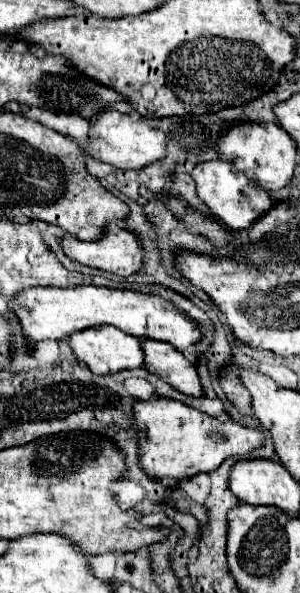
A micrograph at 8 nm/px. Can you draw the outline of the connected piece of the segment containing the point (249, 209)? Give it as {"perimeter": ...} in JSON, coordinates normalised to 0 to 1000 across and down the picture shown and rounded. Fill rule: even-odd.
{"perimeter":[[[710,268],[710,272],[663,275],[637,288],[637,298],[657,312],[663,332],[683,339],[703,363],[717,363],[770,390],[803,390],[803,386],[837,383],[857,369],[870,369],[910,349],[897,329],[857,309],[830,305],[810,292],[783,292],[777,278],[757,272]]]}

